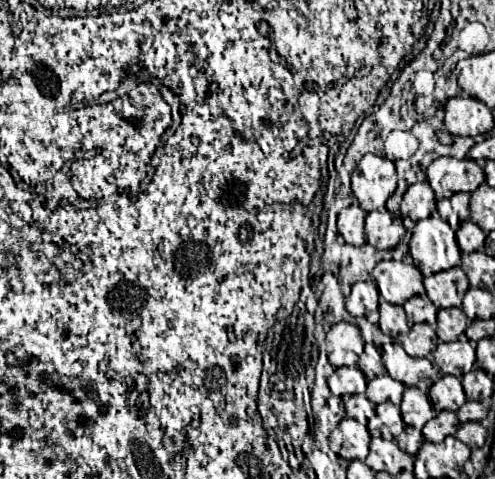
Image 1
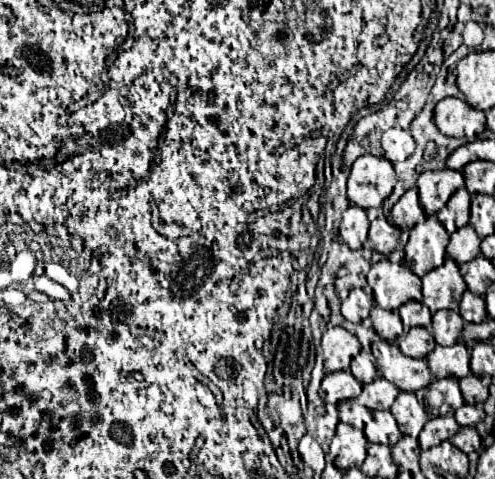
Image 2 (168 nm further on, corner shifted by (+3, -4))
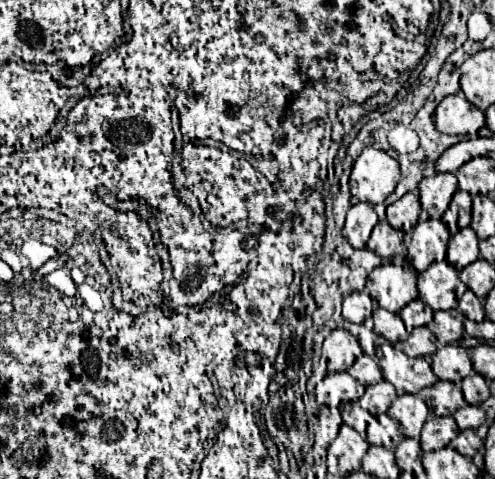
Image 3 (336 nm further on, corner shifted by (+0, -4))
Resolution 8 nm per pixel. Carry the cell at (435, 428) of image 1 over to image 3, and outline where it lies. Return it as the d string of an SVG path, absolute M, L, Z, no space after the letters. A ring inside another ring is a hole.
M452 416L430 418L428 424L424 424L424 428L422 428L422 440L420 440L422 450L424 452L440 450L440 448L448 446L458 436L458 432L460 432L460 428Z

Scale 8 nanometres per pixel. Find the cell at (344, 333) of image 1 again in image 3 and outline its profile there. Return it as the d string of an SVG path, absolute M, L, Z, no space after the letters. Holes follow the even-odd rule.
M338 328L332 330L330 336L324 340L322 354L328 360L330 372L346 372L354 364L354 360L362 354L362 348L356 336L352 336L348 330Z

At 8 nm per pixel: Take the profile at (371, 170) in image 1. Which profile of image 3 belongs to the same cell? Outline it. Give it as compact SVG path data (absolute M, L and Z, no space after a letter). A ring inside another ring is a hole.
M364 148L350 174L350 192L360 202L382 204L400 182L400 166L384 150Z

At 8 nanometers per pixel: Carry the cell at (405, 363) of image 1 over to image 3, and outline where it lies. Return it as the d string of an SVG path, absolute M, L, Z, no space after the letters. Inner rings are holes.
M384 342L378 346L376 356L380 360L384 380L388 380L398 394L416 394L436 382L426 358L406 356L398 344Z

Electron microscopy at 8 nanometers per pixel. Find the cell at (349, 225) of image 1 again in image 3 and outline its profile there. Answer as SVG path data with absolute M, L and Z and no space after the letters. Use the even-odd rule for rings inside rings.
M358 202L346 214L344 236L348 238L348 242L354 248L364 248L376 222L378 222L378 216L376 216L374 208L368 202Z

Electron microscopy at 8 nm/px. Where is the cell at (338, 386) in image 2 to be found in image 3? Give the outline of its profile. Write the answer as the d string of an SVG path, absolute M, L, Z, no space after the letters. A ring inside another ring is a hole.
M348 372L331 373L316 385L315 398L318 404L326 406L329 412L332 408L339 408L342 412L342 407L348 402L358 401L363 391L365 391L365 387L359 384Z

